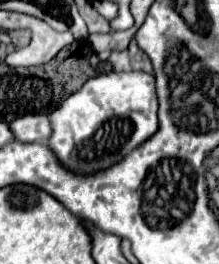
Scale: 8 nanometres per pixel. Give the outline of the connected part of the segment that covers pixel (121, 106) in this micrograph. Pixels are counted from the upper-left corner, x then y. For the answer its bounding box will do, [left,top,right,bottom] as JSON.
[48,72,158,174]

